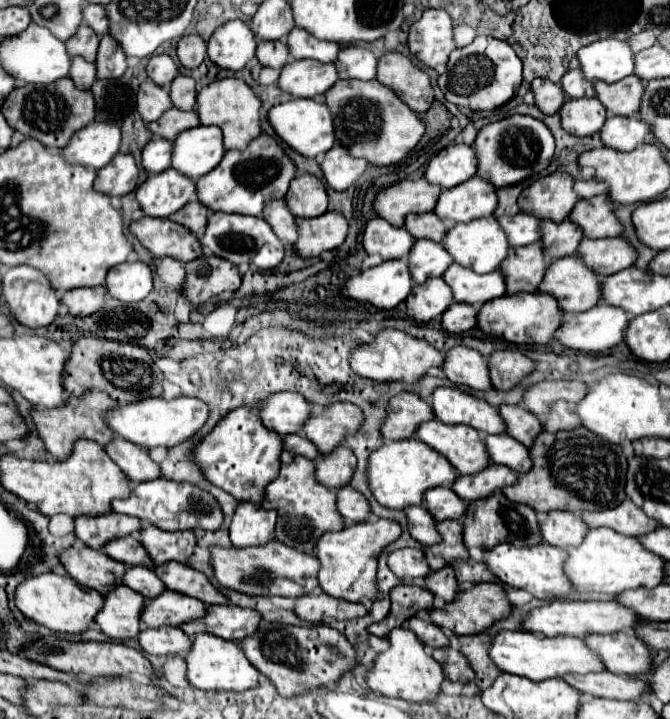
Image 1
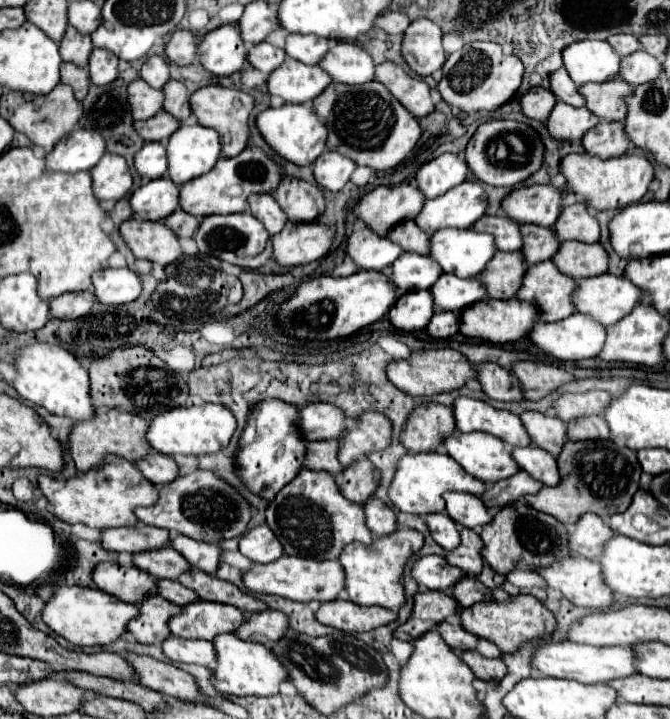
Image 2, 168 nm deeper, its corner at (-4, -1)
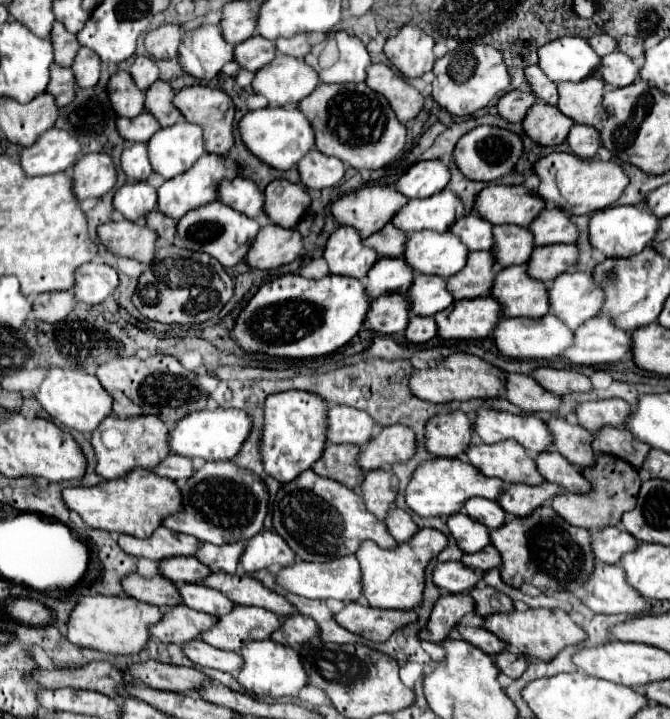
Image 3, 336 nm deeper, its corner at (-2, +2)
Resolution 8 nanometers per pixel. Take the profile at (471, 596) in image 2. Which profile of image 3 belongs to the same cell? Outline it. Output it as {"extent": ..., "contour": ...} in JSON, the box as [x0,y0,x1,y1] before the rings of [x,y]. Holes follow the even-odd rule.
{"extent":[471,584,513,616],"contour":[[[481,584],[471,588],[471,598],[475,600],[475,614],[479,616],[487,616],[487,614],[495,614],[495,612],[509,612],[513,610],[511,598],[497,592],[495,588]]]}

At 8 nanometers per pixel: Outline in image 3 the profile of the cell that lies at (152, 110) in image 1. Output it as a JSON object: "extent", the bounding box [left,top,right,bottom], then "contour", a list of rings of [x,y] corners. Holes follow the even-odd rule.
{"extent":[107,72,145,118],"contour":[[[129,72],[113,74],[109,84],[107,84],[107,90],[109,90],[111,104],[113,104],[113,108],[115,108],[115,112],[119,116],[135,118],[145,110],[143,108],[145,92],[135,86],[135,82],[133,82]]]}

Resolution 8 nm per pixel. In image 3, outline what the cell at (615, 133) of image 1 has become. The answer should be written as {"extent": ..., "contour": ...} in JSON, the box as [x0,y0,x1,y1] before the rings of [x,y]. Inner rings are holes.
{"extent":[567,124,601,158],"contour":[[[575,124],[571,128],[567,142],[569,142],[573,154],[579,158],[593,158],[593,156],[597,156],[597,150],[601,148],[599,130],[593,126],[583,126],[583,124]]]}

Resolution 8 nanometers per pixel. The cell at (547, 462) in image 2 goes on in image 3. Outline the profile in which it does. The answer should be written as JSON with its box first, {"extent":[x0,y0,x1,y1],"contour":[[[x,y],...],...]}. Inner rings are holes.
{"extent":[535,450,589,492],"contour":[[[545,450],[535,458],[541,476],[549,482],[559,484],[567,492],[587,492],[589,482],[583,480],[581,470],[569,464],[557,450]]]}

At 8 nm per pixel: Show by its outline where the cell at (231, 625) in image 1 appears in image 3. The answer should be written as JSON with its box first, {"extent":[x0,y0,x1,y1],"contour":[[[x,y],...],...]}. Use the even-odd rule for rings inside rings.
{"extent":[271,614,317,648],"contour":[[[291,614],[281,622],[281,628],[271,634],[271,640],[297,648],[315,636],[317,636],[317,624],[311,618],[303,614]]]}

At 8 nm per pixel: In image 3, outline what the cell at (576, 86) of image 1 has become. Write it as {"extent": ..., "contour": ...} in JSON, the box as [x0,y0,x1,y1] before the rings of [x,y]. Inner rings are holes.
{"extent":[525,64,559,104],"contour":[[[537,64],[527,66],[525,76],[529,80],[533,94],[539,98],[539,102],[545,102],[545,104],[557,104],[559,102],[557,82],[551,82],[551,78],[547,78],[547,74],[543,74],[543,70]]]}

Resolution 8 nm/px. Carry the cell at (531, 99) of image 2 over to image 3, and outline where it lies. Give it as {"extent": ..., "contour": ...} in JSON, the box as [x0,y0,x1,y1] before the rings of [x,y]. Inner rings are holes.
{"extent":[497,90,537,122],"contour":[[[511,90],[499,100],[497,108],[505,120],[523,122],[523,118],[527,116],[527,110],[535,102],[537,102],[537,98],[535,98],[535,94],[531,94],[531,90]]]}

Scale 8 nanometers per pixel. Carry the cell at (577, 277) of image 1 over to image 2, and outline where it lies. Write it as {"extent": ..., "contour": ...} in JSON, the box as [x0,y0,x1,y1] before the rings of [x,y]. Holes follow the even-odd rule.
{"extent":[515,261,575,321],"contour":[[[543,261],[527,267],[515,297],[535,305],[541,321],[561,321],[575,311],[569,301],[573,289],[575,281],[571,277],[559,273],[551,261]]]}

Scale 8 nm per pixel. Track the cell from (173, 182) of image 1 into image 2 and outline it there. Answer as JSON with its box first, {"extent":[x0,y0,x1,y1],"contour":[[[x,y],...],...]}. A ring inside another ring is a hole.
{"extent":[129,177,179,221],"contour":[[[169,177],[147,181],[131,193],[129,203],[137,217],[147,221],[163,221],[179,207],[179,187],[169,181]]]}

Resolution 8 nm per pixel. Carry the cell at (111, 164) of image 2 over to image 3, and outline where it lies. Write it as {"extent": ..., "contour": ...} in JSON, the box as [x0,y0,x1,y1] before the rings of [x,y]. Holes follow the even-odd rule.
{"extent":[73,154,117,200],"contour":[[[85,154],[73,168],[73,192],[79,200],[99,198],[117,184],[117,170],[109,154]]]}

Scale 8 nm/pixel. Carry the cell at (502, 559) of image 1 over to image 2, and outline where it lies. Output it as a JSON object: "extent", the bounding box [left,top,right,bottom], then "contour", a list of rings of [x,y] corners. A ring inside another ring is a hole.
{"extent":[539,557,615,611],"contour":[[[569,557],[551,569],[539,569],[539,575],[549,587],[559,589],[577,607],[607,611],[615,601],[611,587],[603,581],[603,571],[597,561]]]}

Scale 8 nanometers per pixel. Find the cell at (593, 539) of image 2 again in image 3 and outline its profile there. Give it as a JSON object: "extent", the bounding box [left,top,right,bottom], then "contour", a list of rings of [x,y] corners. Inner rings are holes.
{"extent":[591,526,637,564],"contour":[[[617,526],[591,530],[591,550],[599,562],[617,564],[619,558],[625,552],[635,550],[635,546],[637,540],[629,532],[619,530]]]}

